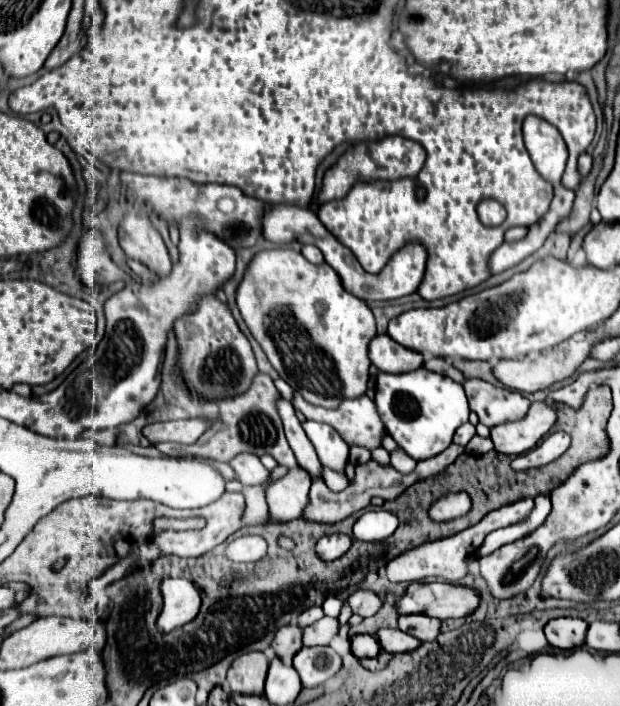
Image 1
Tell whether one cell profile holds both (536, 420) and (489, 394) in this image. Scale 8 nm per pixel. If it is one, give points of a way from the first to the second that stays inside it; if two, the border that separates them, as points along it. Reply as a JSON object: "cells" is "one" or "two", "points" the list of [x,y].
{"cells":"two","points":[[491,429],[494,429],[496,426],[499,425],[506,425],[507,423],[522,421],[527,416],[531,404]]}

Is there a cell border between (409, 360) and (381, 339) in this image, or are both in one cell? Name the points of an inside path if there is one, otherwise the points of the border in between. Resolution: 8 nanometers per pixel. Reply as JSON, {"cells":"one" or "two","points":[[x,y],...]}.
{"cells":"one","points":[[395,361]]}

